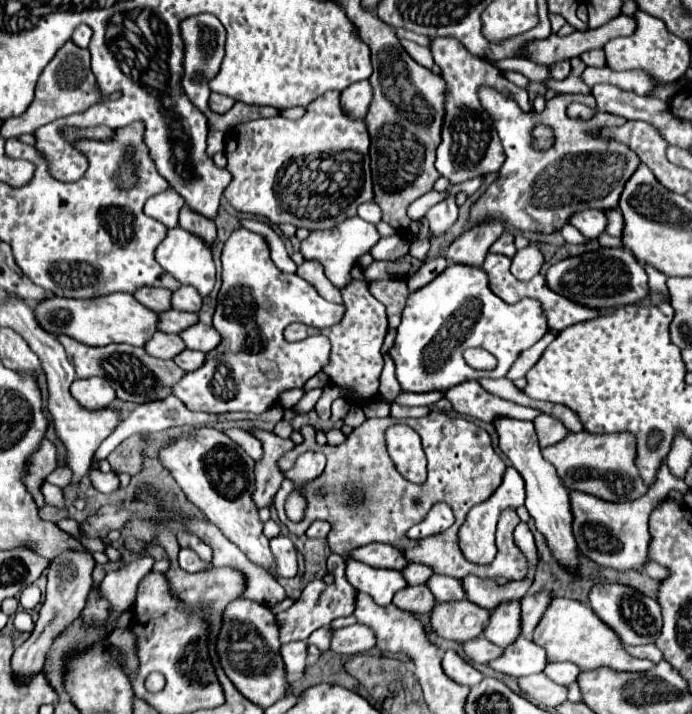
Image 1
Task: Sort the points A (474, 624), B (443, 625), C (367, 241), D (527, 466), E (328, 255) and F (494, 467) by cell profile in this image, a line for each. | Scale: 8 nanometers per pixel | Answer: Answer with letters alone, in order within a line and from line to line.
A B
C E
D
F

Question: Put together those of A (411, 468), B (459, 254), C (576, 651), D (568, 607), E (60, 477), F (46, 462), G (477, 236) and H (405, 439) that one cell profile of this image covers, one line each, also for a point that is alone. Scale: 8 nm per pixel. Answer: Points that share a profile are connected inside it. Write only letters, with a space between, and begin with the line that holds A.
A H
B G
C D
E
F

